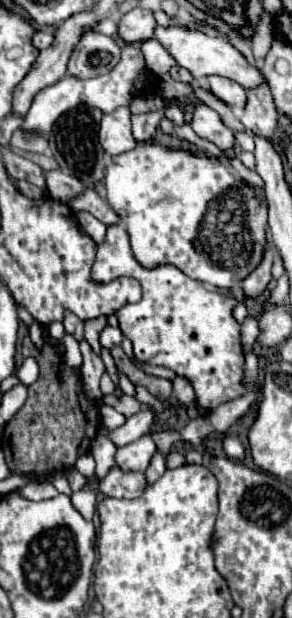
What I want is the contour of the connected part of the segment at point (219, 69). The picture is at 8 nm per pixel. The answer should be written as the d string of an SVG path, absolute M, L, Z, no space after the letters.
M158 26L156 28L156 40L176 58L176 62L190 70L194 78L204 78L204 76L224 76L224 78L230 78L234 82L238 82L240 86L244 86L246 90L252 90L256 88L258 84L266 82L266 78L260 74L260 70L256 66L252 66L228 40L224 38L212 38L212 36L206 36L204 32L198 32L198 30L188 30L184 26L168 26L168 28L162 28Z

